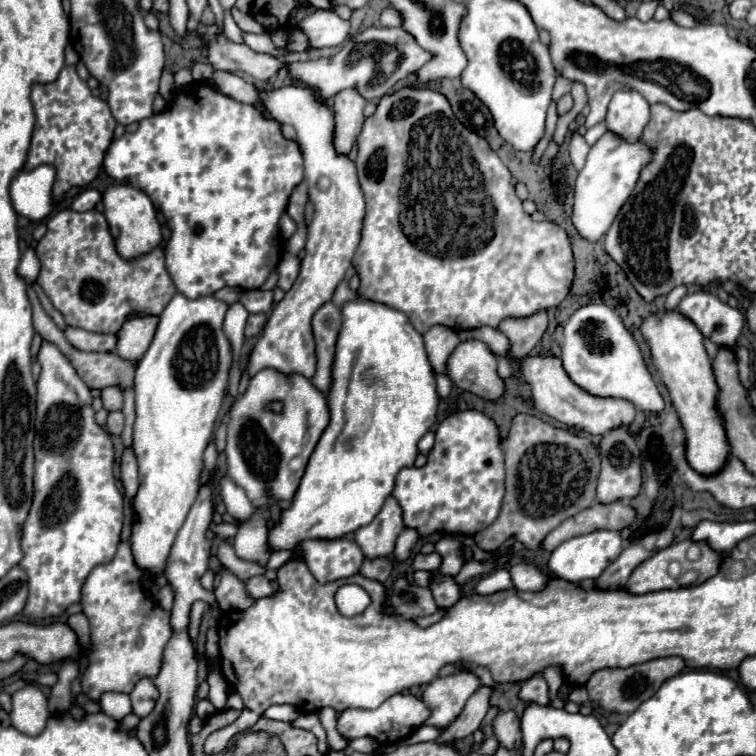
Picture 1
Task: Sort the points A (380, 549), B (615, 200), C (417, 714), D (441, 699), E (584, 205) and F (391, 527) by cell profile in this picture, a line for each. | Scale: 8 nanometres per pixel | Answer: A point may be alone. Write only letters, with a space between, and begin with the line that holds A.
A F
B E
C
D

